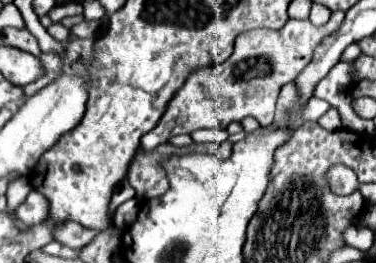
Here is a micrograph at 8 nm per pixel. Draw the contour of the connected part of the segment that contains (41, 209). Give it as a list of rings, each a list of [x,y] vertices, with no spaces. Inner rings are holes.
[[[31,191],[25,203],[17,209],[17,215],[21,221],[25,221],[25,225],[39,225],[39,221],[47,221],[47,209],[47,199],[41,193]]]

